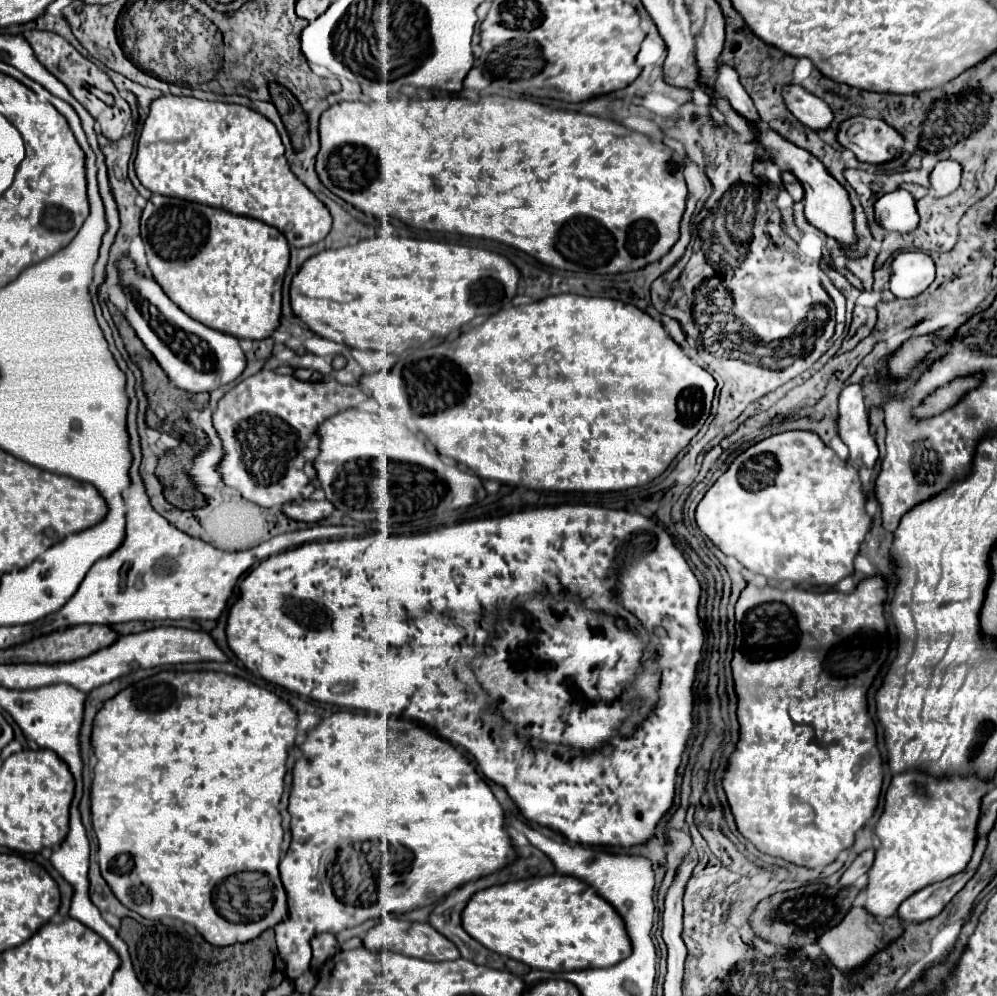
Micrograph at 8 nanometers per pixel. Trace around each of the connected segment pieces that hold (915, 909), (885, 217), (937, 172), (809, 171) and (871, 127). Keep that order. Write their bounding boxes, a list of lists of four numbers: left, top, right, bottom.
[[898,870,974,922],[874,190,918,234],[930,160,960,198],[758,122,856,244],[836,116,904,164]]

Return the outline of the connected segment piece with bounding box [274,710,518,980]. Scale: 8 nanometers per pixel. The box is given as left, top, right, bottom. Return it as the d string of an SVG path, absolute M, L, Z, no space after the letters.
M350 710L336 712L330 718L324 718L322 724L318 724L318 728L314 728L308 734L306 742L302 744L302 756L296 760L292 774L294 774L294 782L292 782L292 794L290 794L290 804L288 804L288 812L292 816L290 820L292 844L280 862L280 878L288 892L290 918L286 918L282 924L278 924L278 928L274 928L278 954L286 962L286 974L292 980L296 980L300 974L304 974L310 968L312 959L310 938L314 936L314 932L338 934L370 918L382 918L384 914L390 914L390 912L404 914L416 908L436 904L438 900L442 900L442 896L450 894L454 888L460 888L462 884L494 874L506 868L506 864L512 864L514 860L518 860L512 838L506 832L506 818L504 818L502 806L494 798L488 784L476 774L470 762L450 742L434 736L432 732L428 732L426 728L422 728L420 724L412 720L402 720L398 716L382 716L382 714L356 714Z

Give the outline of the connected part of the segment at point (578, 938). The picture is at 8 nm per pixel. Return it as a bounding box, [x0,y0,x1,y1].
[462,874,632,972]

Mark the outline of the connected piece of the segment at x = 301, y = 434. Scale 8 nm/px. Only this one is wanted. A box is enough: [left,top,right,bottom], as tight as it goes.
[214,370,368,508]

